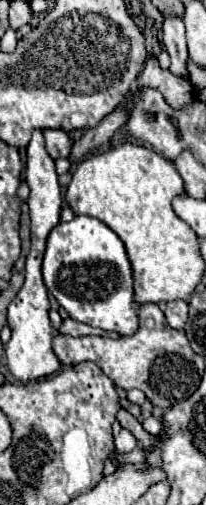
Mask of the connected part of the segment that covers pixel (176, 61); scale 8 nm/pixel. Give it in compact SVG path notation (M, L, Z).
M165 16L163 20L163 46L171 56L171 72L187 78L187 70L183 70L187 62L187 42L185 42L185 24L179 16Z

